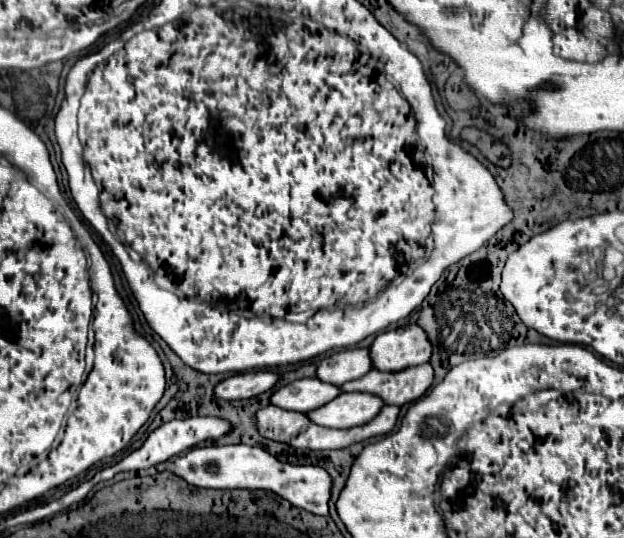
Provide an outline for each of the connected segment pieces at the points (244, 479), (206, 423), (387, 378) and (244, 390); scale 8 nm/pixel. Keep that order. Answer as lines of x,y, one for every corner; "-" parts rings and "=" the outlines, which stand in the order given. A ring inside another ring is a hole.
244,444
200,446
190,449
184,457
174,459
172,473
194,487
212,489
264,489
280,495
296,507
302,507
316,515
328,515
328,499
332,479
320,466
291,465
280,461
260,446
-
260,451
260,455
254,455
=
188,417
188,419
174,419
174,421
168,421
168,423
160,425
158,429
154,429
154,431
148,435
148,439
144,441
144,445
142,445
140,449
136,449
136,451
132,451
130,455
126,455
120,463
116,463
116,465
112,465
112,467
105,468
104,471
96,473
92,481
88,481
88,483
80,485
78,489
66,493
66,495
62,497
62,503
64,503
64,507
72,507
68,505
82,501
82,499
86,497
86,493
92,489
92,485
96,485
98,482
104,481
104,479
112,479
112,477
114,477
116,473
120,473
120,471
148,469
148,467
152,467
152,465
156,465
156,463
160,463
160,461
164,461
164,459
168,459
168,457
172,457
172,455
178,455
180,451
188,449
188,447
194,447
196,443
202,443
202,441
206,441
206,439
218,439
218,437
226,435
230,429
232,429
232,425
230,425
228,421
224,421
224,419
218,419
218,417
=
430,363
408,367
400,373
386,373
386,371
368,371
368,375
348,381
340,387
340,391
362,391
380,397
386,405
406,405
420,399
426,389
434,381
434,369
=
248,371
248,373
236,373
226,377
214,387
214,395
218,399
234,401
234,399
250,399
256,397
268,389
274,387
278,381
278,375
272,371

